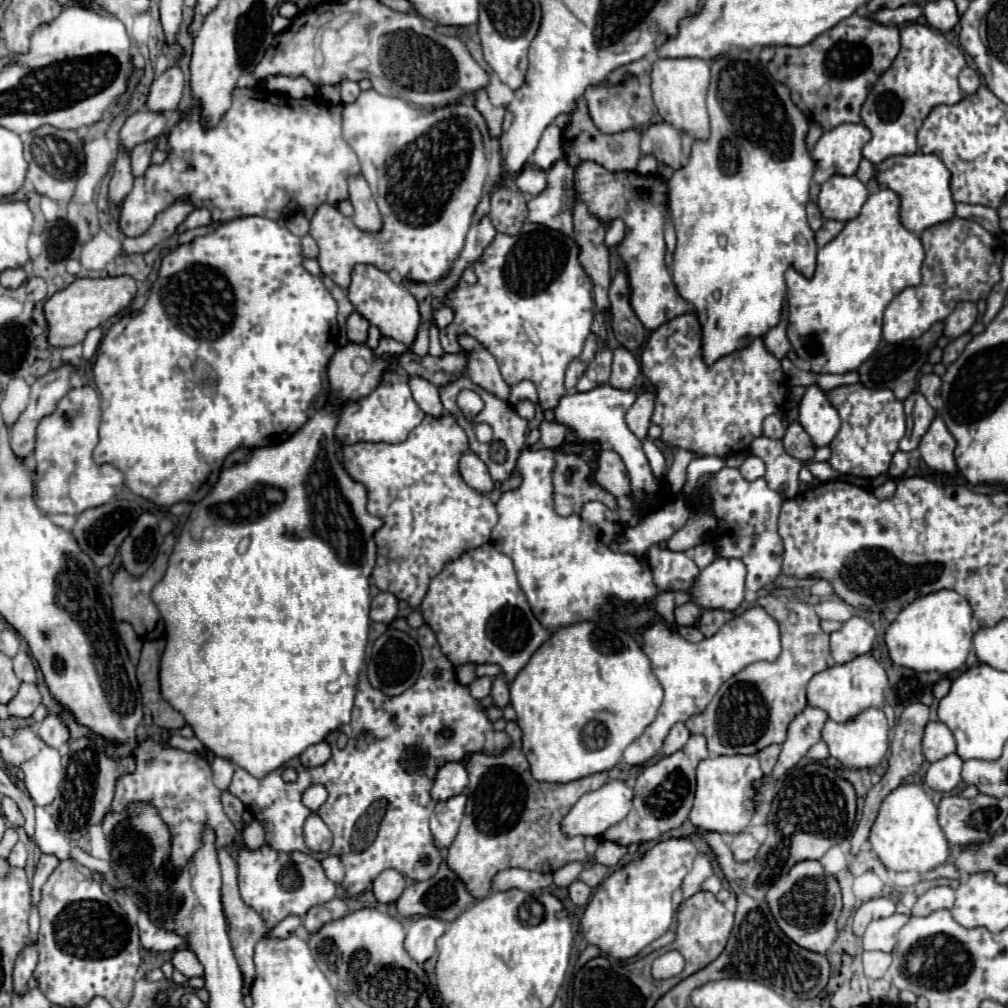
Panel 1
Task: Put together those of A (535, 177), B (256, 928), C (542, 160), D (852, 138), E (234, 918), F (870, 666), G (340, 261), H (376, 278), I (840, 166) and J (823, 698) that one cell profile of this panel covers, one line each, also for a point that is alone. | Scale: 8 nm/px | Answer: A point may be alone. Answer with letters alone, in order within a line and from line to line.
A
B E
C
D I
F J
G
H

